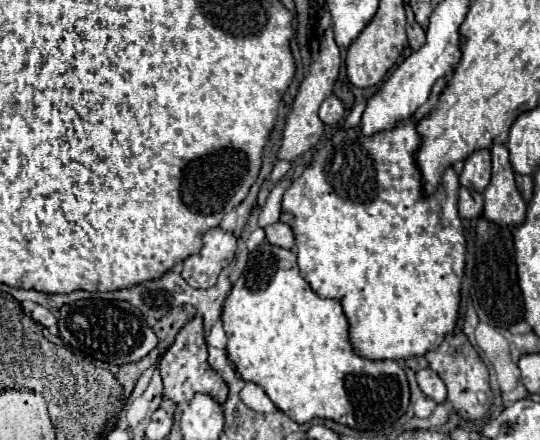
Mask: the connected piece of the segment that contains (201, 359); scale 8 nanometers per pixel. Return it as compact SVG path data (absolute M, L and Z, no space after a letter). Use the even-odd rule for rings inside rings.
M195 316L177 334L177 340L169 346L169 350L163 354L163 358L159 362L159 370L161 370L161 378L163 378L163 386L165 386L165 396L171 402L175 402L175 404L189 402L195 392L205 392L205 394L211 394L213 398L217 398L221 404L225 402L227 384L225 384L225 380L221 380L221 376L217 372L213 372L213 368L209 368L207 356L209 354L207 354L203 320L201 320L201 316Z

